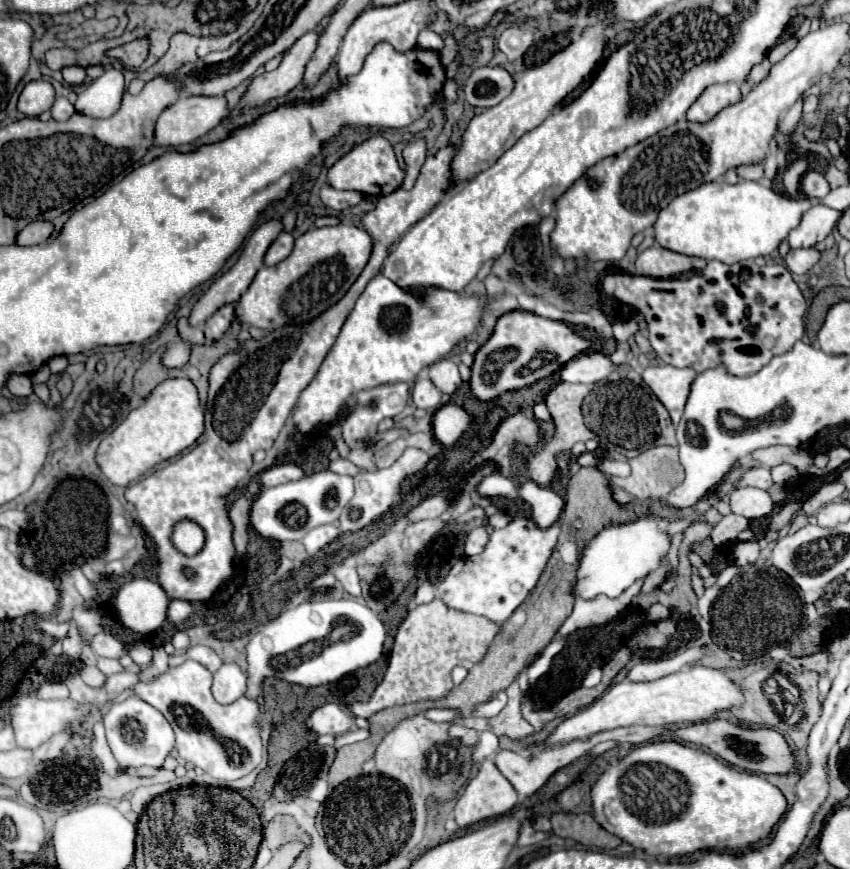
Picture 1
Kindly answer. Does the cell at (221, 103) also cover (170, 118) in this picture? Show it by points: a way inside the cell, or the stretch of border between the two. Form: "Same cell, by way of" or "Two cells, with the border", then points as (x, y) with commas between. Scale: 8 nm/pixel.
Same cell, by way of (195, 111)

